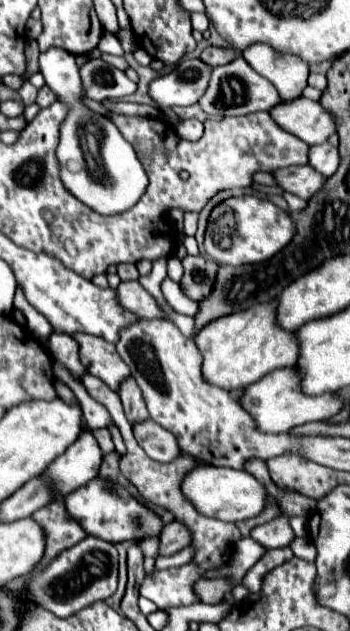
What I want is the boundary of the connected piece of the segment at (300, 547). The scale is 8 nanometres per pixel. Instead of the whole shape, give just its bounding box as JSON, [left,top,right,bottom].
[291,537,317,563]

